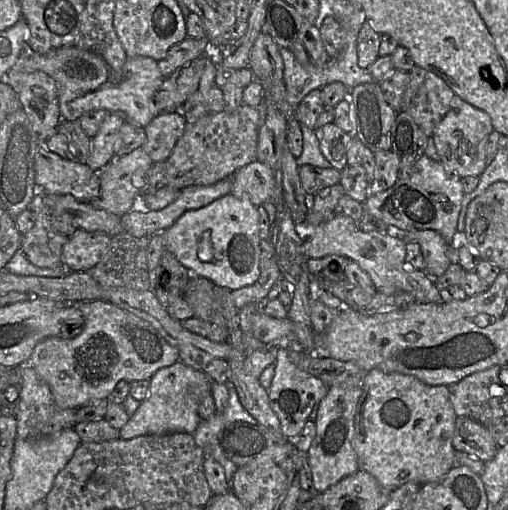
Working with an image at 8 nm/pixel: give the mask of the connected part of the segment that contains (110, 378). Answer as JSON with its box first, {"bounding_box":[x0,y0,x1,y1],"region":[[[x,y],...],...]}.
{"bounding_box":[28,300,179,410],"region":[[[102,300],[74,305],[84,318],[81,333],[70,339],[45,338],[35,346],[28,362],[49,386],[60,408],[77,410],[92,401],[108,399],[119,381],[150,380],[161,368],[179,361],[178,349],[131,312]]]}

